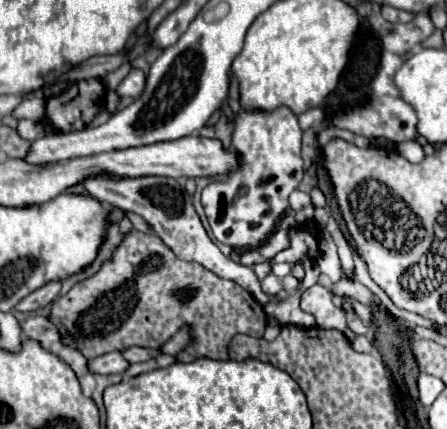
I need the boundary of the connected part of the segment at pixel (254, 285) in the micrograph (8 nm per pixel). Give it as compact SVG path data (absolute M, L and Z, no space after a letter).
M97 176L97 178L85 180L83 186L89 190L89 194L93 198L97 198L103 204L107 204L111 208L121 208L121 210L129 210L129 212L139 214L151 226L151 230L173 250L173 254L177 258L199 262L207 270L211 270L211 272L215 272L227 280L237 282L249 294L253 294L253 298L259 304L267 304L267 302L277 298L277 296L269 296L261 290L261 280L255 276L255 272L251 268L229 260L209 240L209 236L207 236L207 232L205 232L205 228L203 228L203 224L201 224L201 220L193 208L191 196L187 194L181 180L163 178L163 176L143 176L143 178L123 178L123 180L115 180L109 176Z

